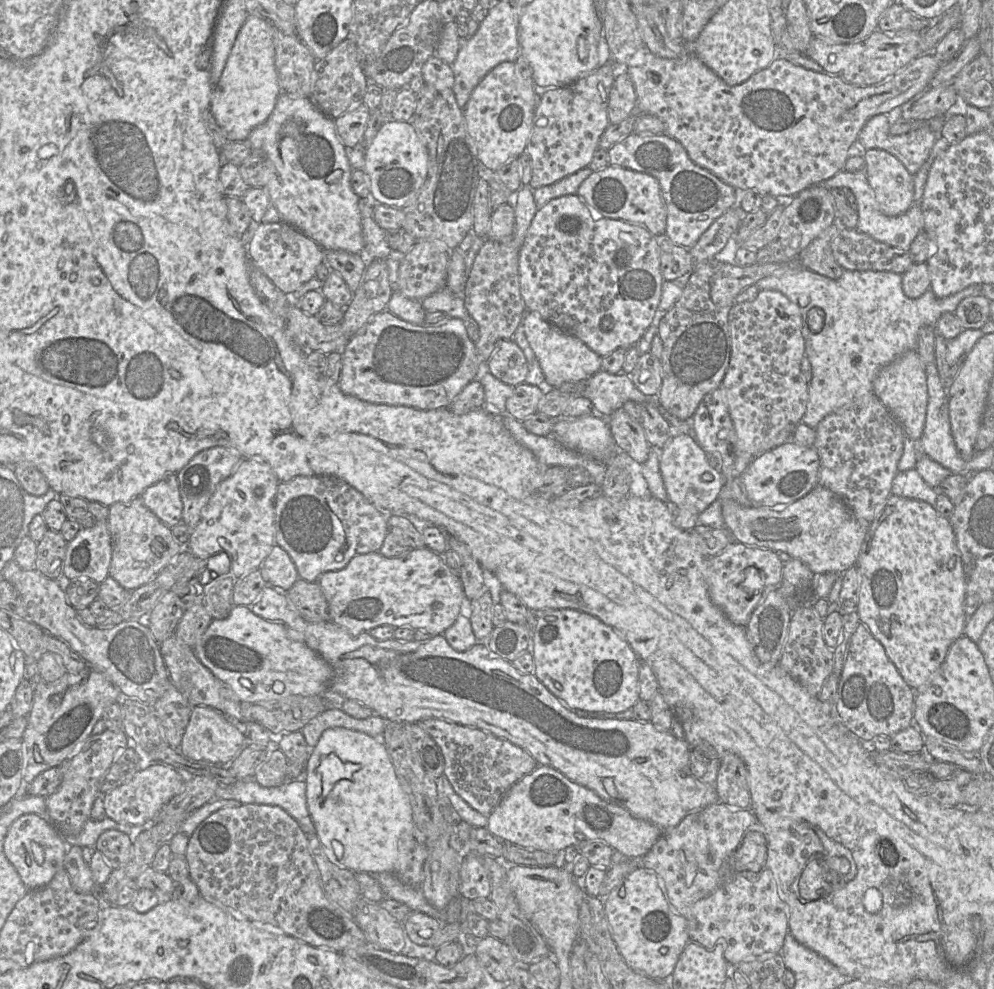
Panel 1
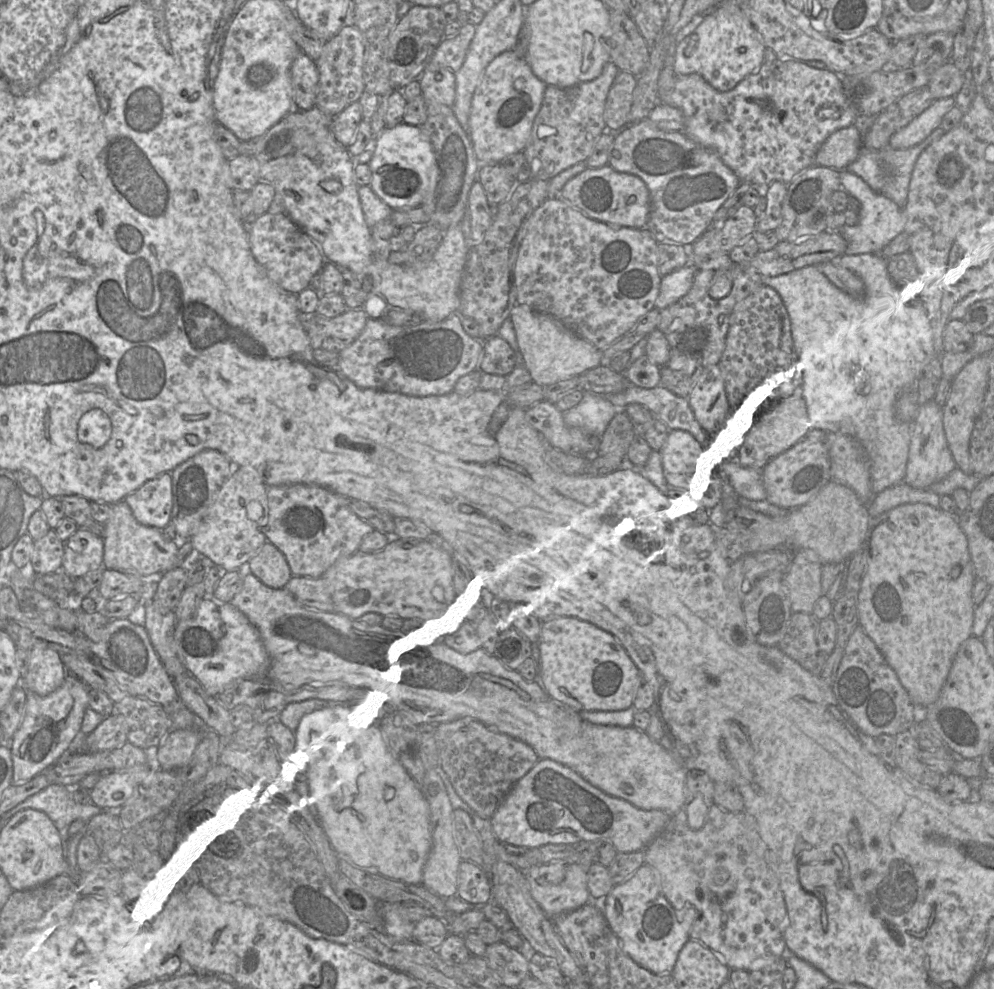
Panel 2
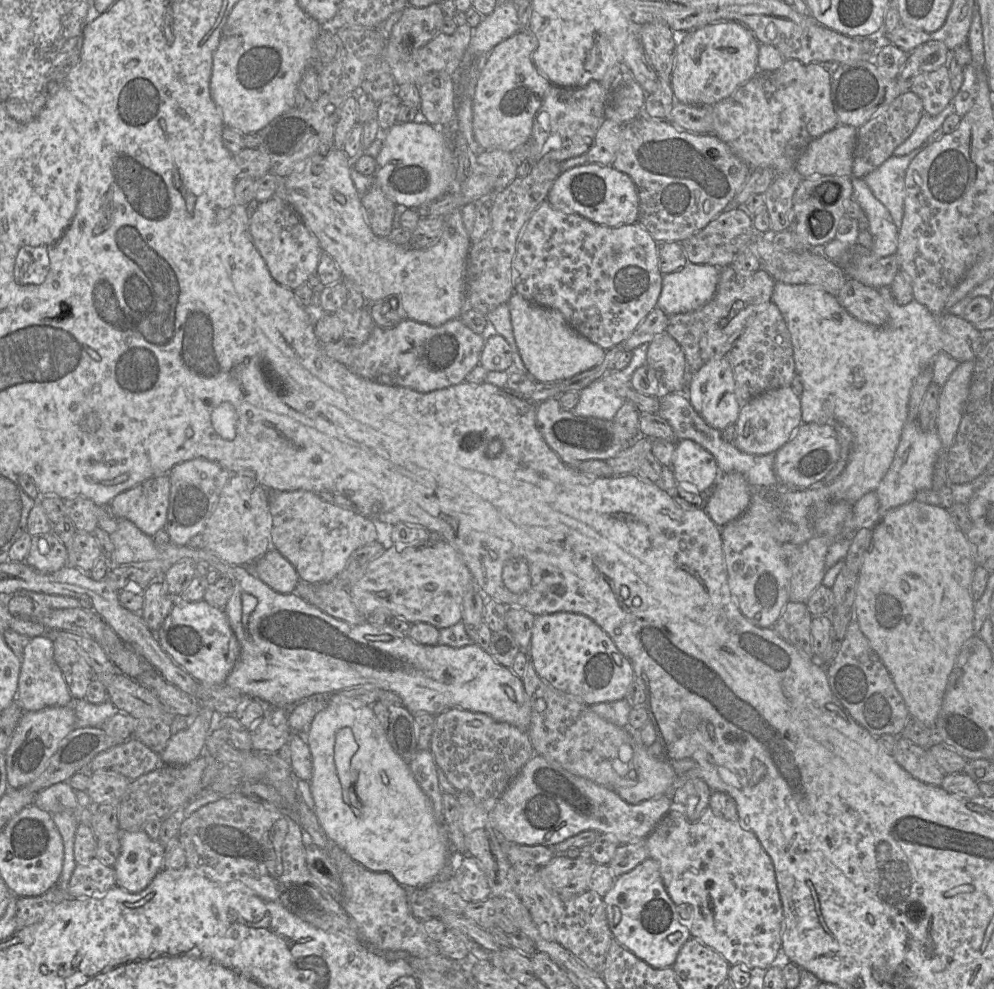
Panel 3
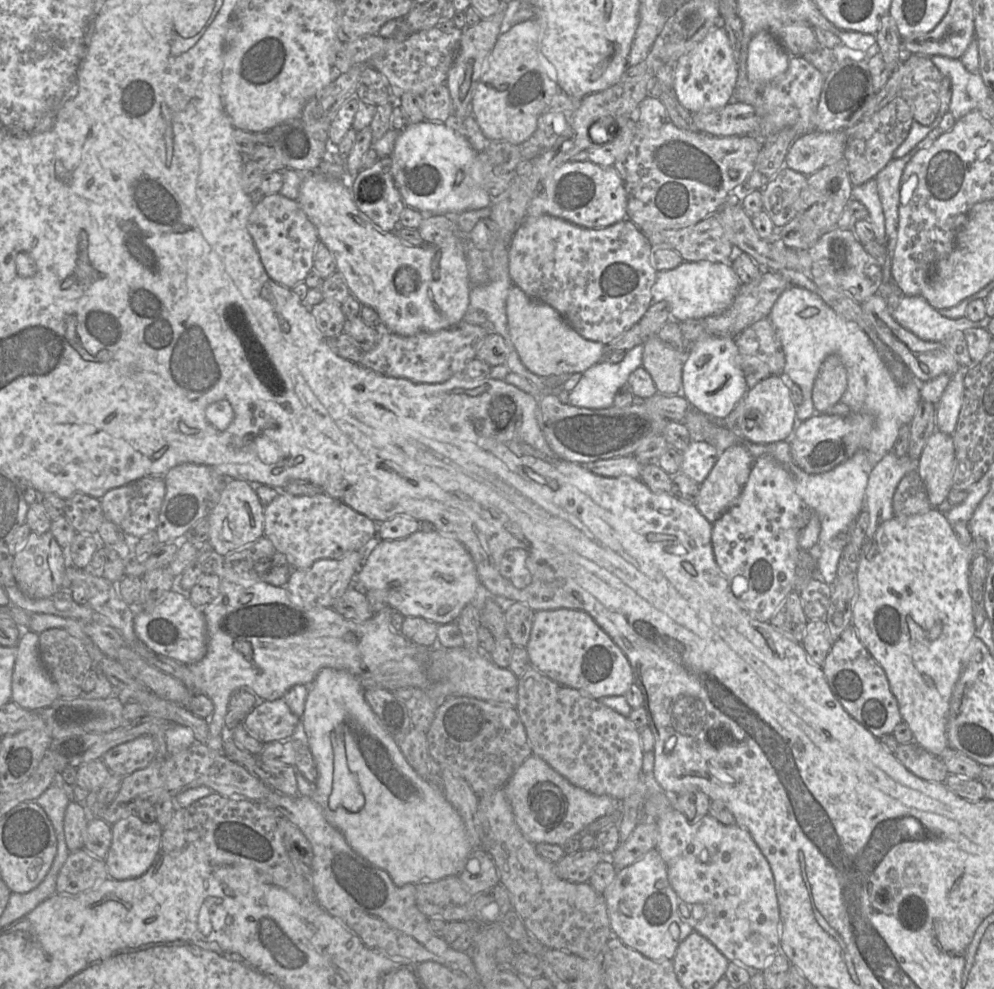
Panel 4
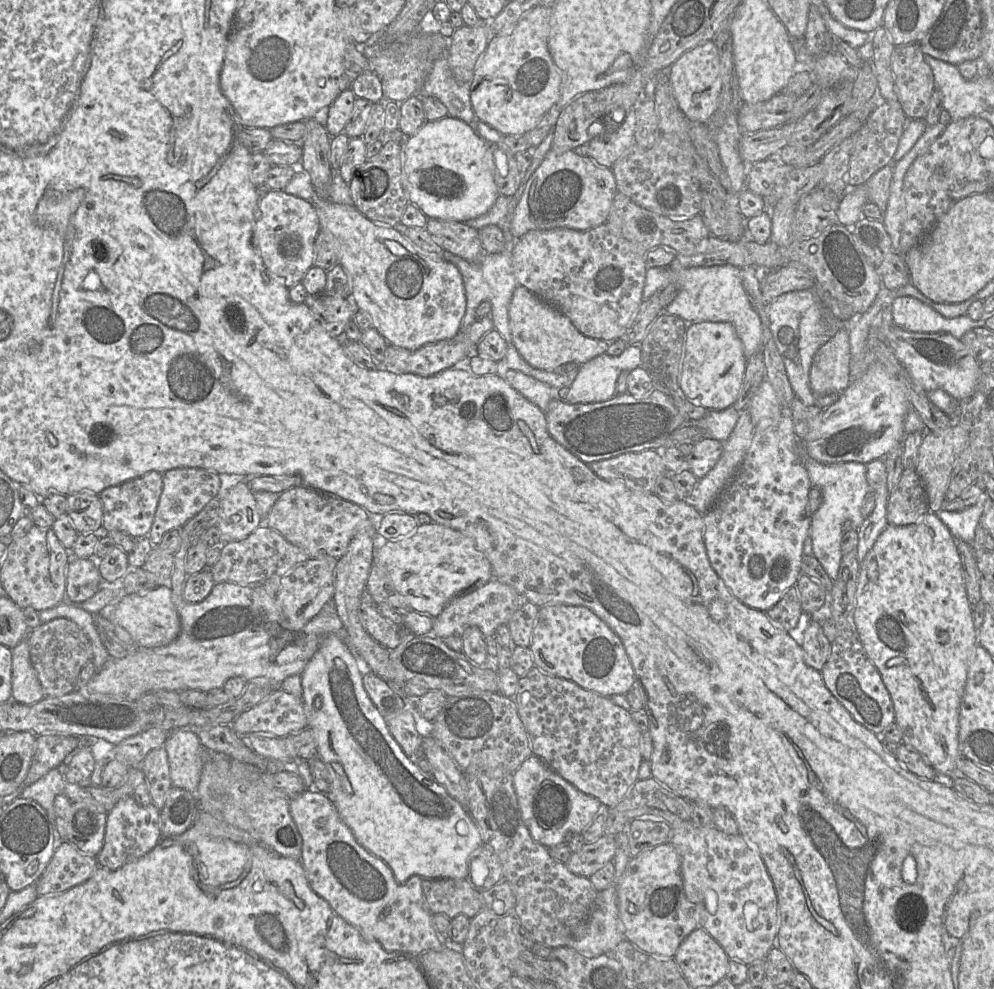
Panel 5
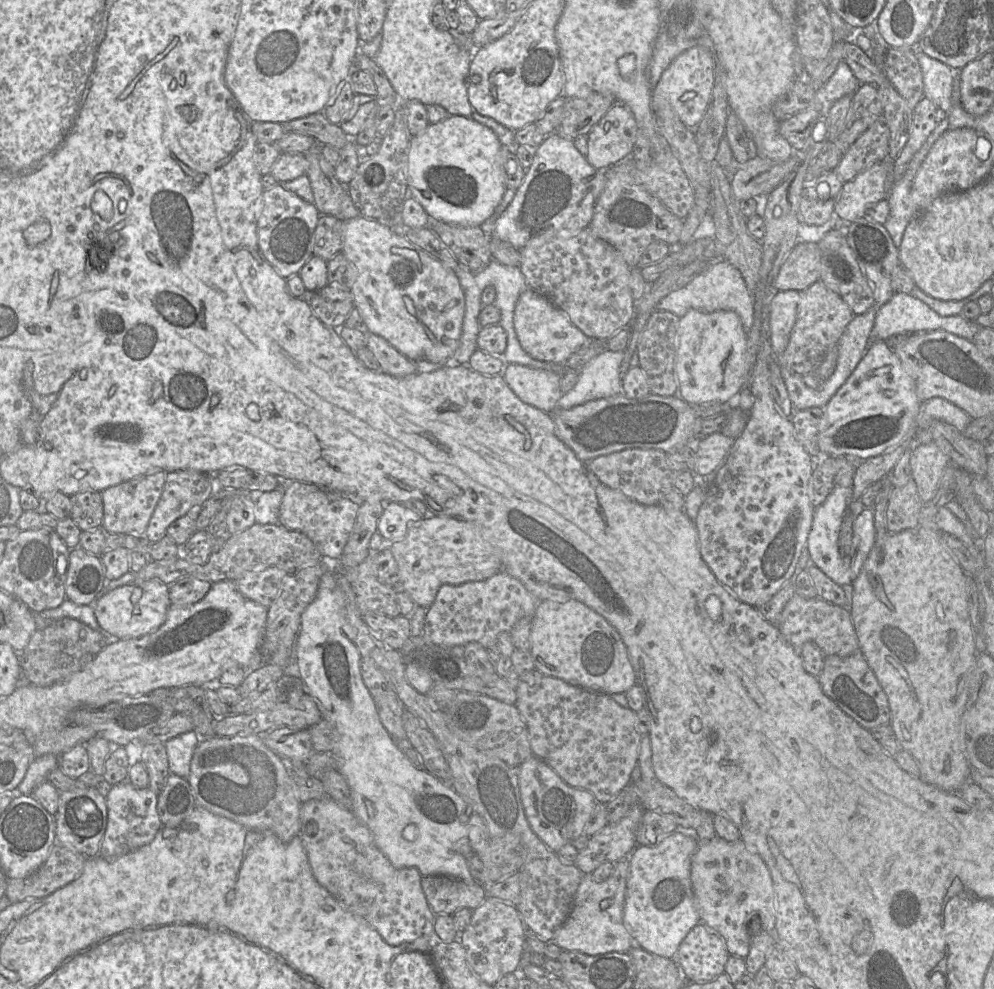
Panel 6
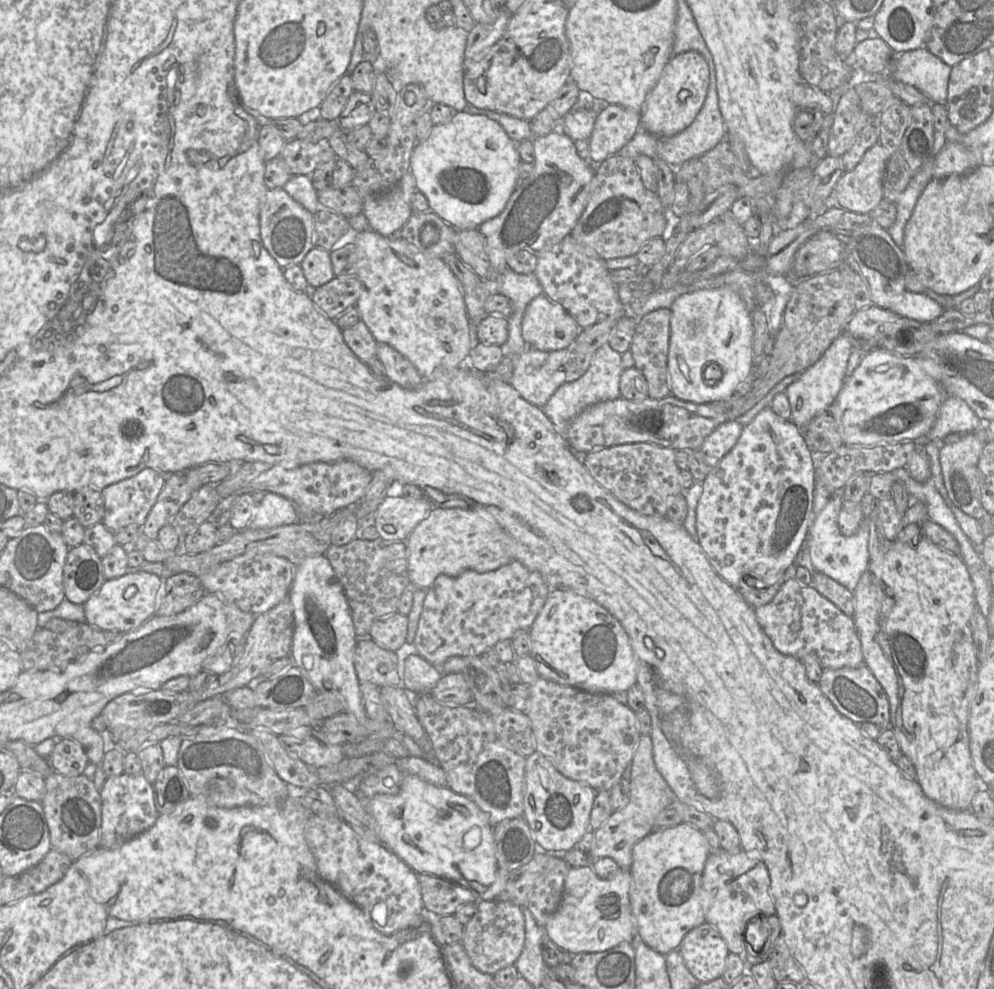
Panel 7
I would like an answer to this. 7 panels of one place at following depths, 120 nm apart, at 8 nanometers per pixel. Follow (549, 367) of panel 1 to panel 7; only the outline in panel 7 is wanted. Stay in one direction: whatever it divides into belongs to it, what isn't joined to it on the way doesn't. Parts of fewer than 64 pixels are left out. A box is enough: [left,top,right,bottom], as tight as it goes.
[521,293,580,351]

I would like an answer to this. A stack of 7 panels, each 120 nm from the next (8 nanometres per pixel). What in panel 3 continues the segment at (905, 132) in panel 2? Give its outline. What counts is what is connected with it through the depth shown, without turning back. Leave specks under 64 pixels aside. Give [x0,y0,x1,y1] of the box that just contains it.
[893,103,954,156]

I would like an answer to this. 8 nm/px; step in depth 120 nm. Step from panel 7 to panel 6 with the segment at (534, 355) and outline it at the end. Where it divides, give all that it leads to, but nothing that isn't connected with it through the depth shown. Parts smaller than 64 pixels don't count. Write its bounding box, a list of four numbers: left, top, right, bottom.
[502,363,562,413]

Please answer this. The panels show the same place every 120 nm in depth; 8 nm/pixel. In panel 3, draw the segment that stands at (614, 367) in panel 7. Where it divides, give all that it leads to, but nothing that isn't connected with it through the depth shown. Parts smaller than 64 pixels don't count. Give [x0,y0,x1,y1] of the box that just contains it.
[571,343,649,420]

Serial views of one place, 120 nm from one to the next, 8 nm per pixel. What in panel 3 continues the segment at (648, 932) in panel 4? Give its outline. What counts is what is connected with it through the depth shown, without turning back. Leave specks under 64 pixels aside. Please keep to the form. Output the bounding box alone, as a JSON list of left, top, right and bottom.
[603,857,691,968]

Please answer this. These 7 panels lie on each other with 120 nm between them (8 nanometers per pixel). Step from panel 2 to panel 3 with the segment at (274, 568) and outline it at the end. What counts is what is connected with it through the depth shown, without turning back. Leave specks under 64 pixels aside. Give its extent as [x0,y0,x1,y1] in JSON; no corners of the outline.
[253,549,300,593]

